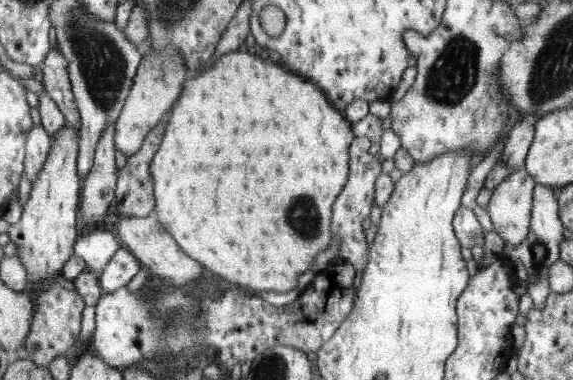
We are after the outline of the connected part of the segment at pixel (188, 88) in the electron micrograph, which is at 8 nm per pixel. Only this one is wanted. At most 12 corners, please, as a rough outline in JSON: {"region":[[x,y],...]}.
{"region":[[282,67],[190,75],[160,227],[244,291],[328,247],[352,123]]}

